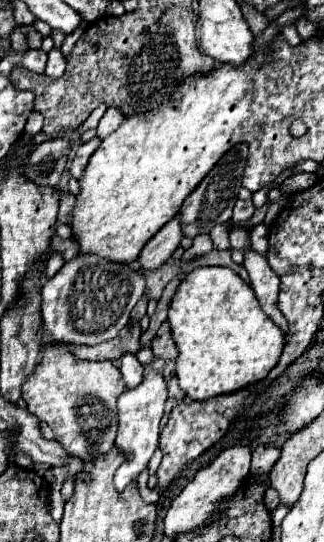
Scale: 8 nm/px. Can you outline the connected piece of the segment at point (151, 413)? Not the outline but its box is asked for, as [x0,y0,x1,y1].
[115,372,167,492]

